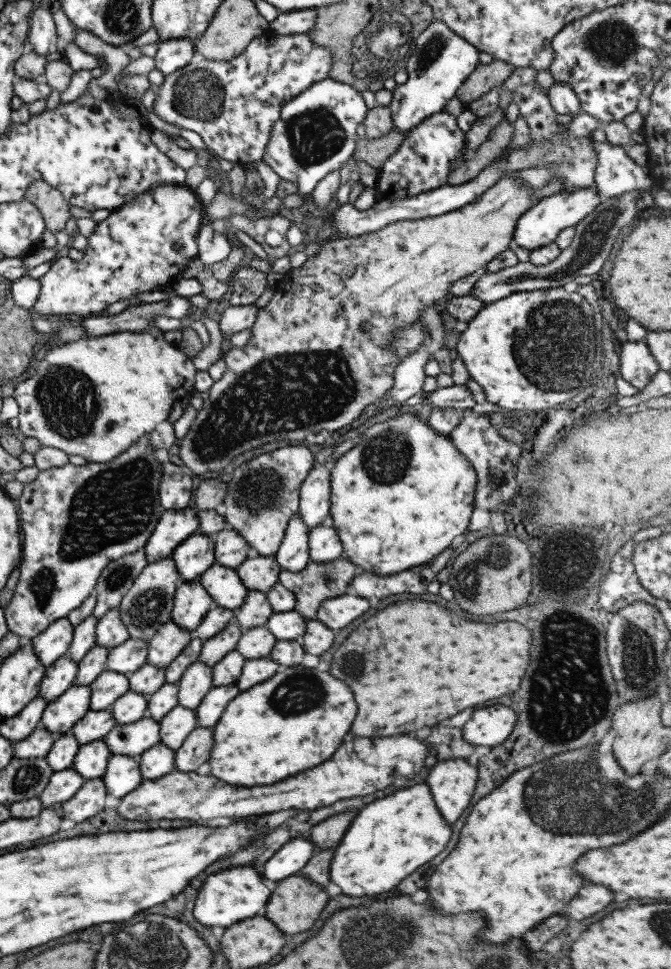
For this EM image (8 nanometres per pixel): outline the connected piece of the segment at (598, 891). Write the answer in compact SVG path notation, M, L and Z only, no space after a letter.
M583 884L583 888L577 890L577 894L571 898L571 902L567 904L567 908L561 916L569 918L569 920L589 918L589 916L597 914L599 910L603 910L611 902L611 898L613 896L607 888Z

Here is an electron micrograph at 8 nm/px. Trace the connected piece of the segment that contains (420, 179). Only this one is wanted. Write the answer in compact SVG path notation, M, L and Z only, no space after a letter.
M444 109L427 116L413 127L405 140L377 169L378 177L374 185L374 200L401 200L429 192L446 185L451 163L461 156L465 148L465 133L455 123L455 117Z

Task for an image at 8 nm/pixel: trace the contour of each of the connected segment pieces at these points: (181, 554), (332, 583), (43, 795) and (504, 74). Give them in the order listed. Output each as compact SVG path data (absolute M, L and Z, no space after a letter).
M195 532L173 549L170 556L183 581L197 580L215 562L213 547L212 536Z
M339 556L331 562L307 562L305 568L301 572L287 572L280 570L278 574L278 583L284 586L295 596L294 609L305 618L305 620L313 619L316 616L316 610L323 600L327 600L336 596L341 596L348 592L348 586L355 574L355 566L351 562L347 562L345 556Z
M71 767L52 772L45 788L37 796L41 800L41 806L57 807L60 803L67 802L84 781Z
M493 59L489 64L479 64L461 83L455 96L461 103L468 104L477 100L482 94L499 86L513 71L514 66L501 60Z

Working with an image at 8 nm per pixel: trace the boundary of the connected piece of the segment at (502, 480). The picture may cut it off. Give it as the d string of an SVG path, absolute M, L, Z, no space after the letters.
M469 408L461 411L461 421L451 430L448 438L475 470L474 507L483 508L489 513L510 508L516 497L514 474L516 472L515 462L520 456L520 446L499 436L497 430L491 427L487 417L482 417Z

